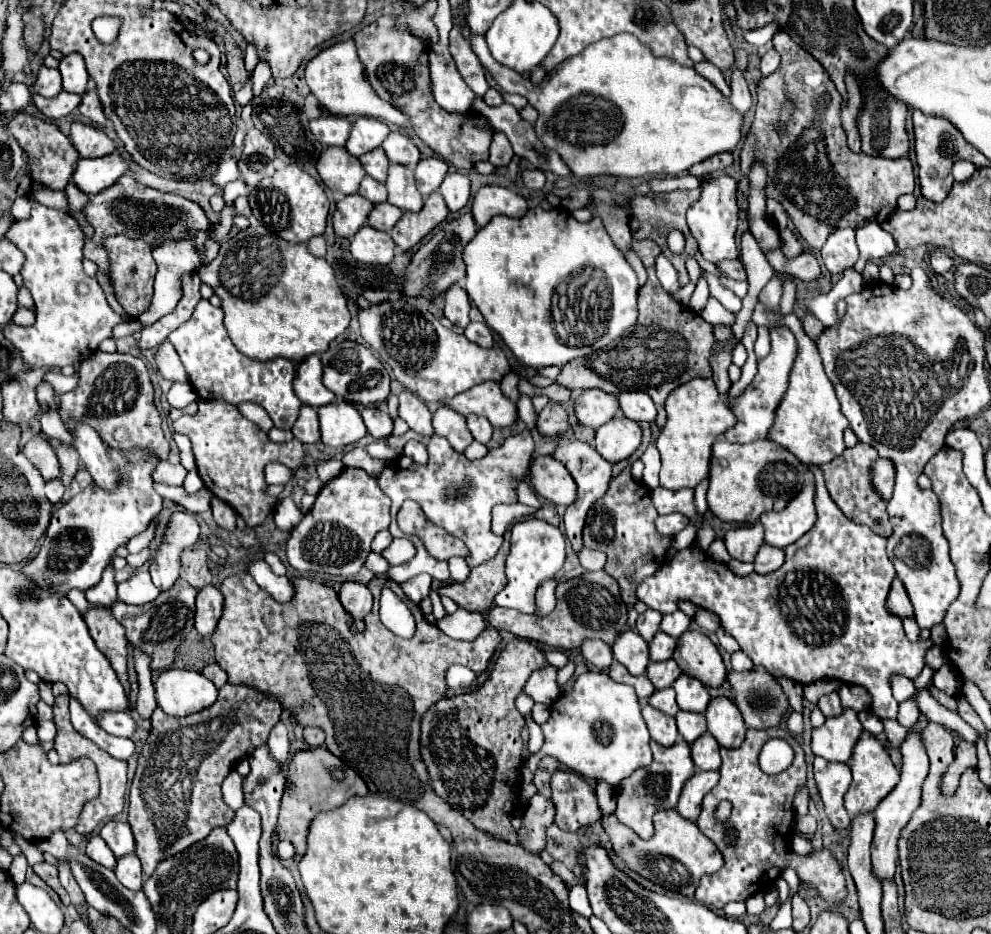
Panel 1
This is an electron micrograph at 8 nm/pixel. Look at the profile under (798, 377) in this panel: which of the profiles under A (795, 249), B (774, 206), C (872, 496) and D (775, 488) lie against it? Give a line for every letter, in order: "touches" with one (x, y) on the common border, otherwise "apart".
A: apart
B: apart
C: touches (834, 457)
D: touches (787, 449)

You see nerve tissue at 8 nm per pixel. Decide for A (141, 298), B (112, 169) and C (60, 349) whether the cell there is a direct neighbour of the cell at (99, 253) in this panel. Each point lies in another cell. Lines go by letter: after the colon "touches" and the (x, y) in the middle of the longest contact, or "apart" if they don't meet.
A: touches (127, 237)
B: touches (110, 185)
C: touches (83, 247)

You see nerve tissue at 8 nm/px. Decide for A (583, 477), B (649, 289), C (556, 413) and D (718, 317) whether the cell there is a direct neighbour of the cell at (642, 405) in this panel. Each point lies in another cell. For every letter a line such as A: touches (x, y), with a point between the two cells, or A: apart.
A: apart
B: touches (647, 395)
C: apart
D: apart

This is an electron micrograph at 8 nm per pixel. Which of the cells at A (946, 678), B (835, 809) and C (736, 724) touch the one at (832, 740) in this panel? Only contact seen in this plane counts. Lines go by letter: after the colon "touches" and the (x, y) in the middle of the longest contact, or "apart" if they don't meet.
A: apart
B: touches (831, 760)
C: apart

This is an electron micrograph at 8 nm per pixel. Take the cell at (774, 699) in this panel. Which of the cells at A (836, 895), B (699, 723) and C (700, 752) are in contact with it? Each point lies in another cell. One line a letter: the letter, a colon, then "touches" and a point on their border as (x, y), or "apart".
A: touches (763, 728)
B: apart
C: apart

